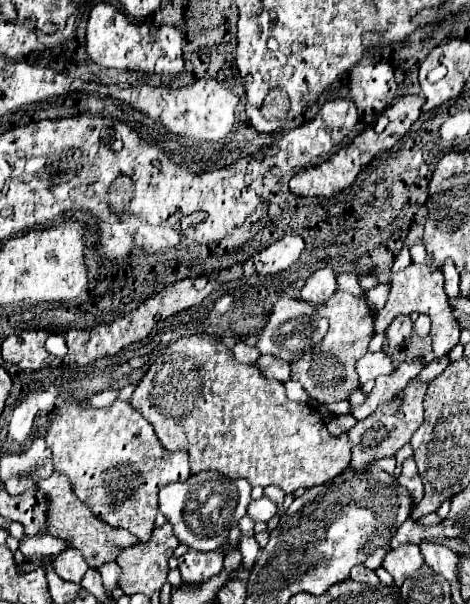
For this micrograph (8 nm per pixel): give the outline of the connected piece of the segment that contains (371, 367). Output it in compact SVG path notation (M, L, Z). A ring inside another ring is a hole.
M374 352L374 354L364 354L358 362L356 362L356 374L360 384L368 382L368 380L376 380L382 374L390 374L394 372L394 364L392 358L386 358L382 352Z

